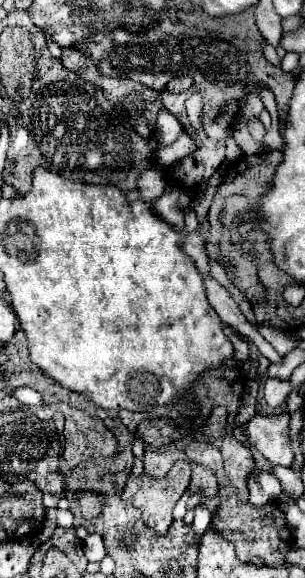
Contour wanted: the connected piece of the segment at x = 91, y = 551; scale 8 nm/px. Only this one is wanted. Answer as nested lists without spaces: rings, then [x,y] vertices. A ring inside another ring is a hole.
[[[96,533],[89,534],[84,539],[83,550],[89,562],[100,562],[106,556],[103,538]]]

